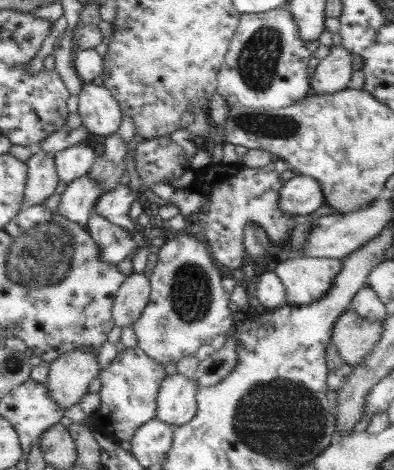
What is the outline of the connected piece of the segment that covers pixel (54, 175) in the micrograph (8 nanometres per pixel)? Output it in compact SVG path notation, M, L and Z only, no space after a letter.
M45 151L32 152L26 161L29 178L26 184L24 204L40 205L56 193L60 185L55 156Z

